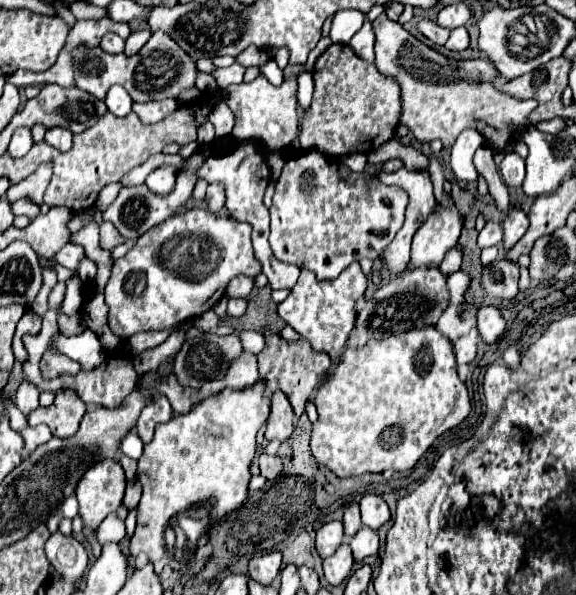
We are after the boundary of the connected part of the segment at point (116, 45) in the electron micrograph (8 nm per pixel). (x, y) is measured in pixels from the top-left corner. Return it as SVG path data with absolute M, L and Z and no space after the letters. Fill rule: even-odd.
M105 34L101 40L101 48L109 54L121 54L125 48L125 40L119 38L117 34Z

